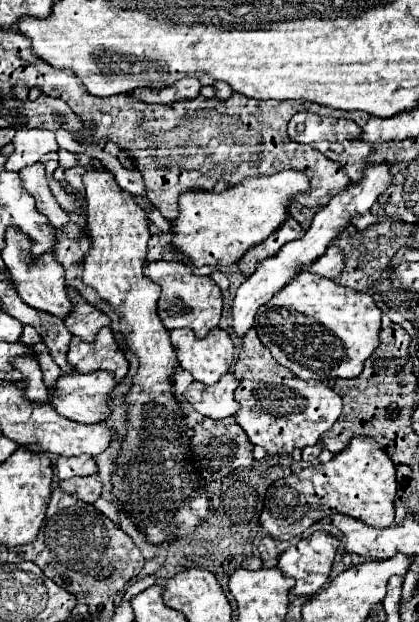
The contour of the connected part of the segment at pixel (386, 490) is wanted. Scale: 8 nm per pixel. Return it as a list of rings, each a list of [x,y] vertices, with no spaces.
[[[353,437],[343,451],[333,455],[331,461],[275,481],[267,489],[259,523],[279,541],[289,541],[309,529],[315,521],[335,513],[363,519],[371,527],[391,527],[395,517],[395,491],[395,467],[391,459],[387,459],[387,453],[371,437]]]

